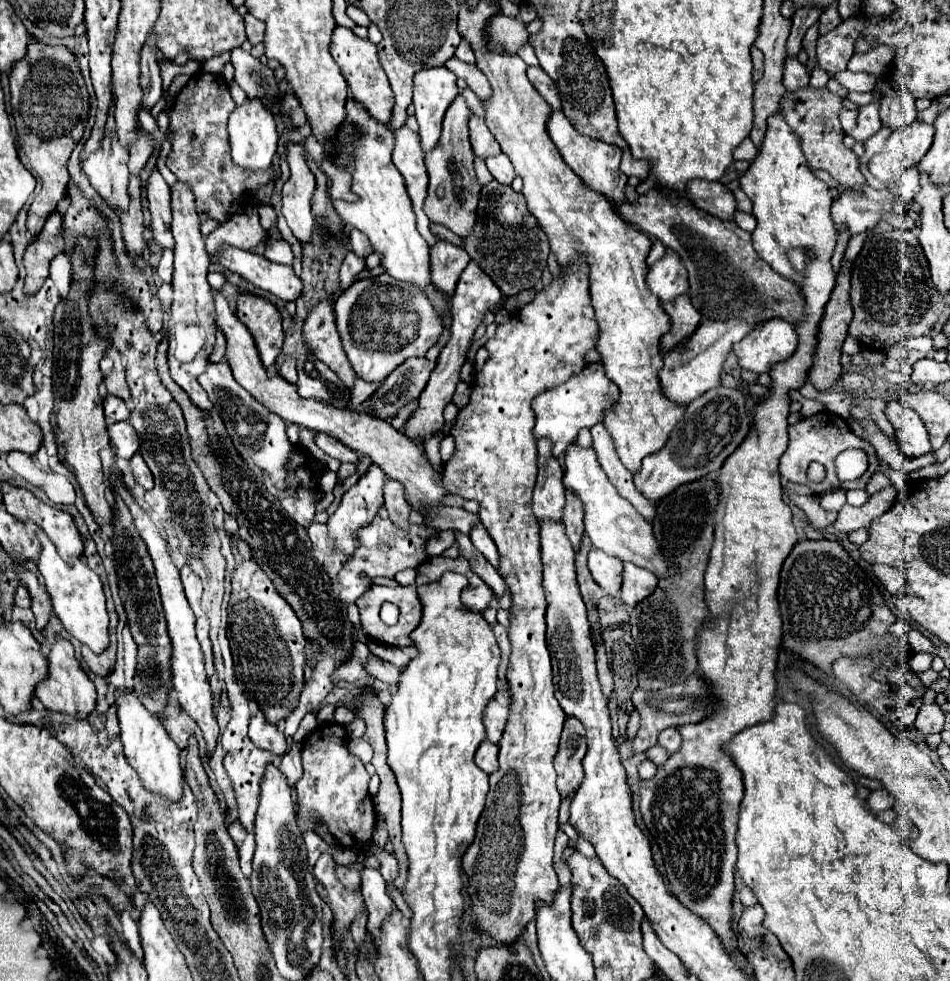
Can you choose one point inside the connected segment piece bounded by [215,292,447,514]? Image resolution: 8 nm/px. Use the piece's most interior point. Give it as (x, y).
(401, 459)

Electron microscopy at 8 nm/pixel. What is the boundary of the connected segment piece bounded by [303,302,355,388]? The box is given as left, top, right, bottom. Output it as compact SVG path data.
M319 302L311 310L307 322L303 324L303 338L309 344L309 348L315 352L315 356L323 360L343 380L345 386L353 388L355 372L343 352L341 338L335 328L331 302Z

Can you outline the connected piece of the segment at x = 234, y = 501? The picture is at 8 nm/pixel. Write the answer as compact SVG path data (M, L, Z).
M167 340L159 344L155 364L159 368L163 384L181 406L183 416L187 420L193 460L201 468L211 490L221 500L223 510L237 518L239 536L251 546L253 556L257 564L261 566L261 570L269 576L277 592L295 610L297 618L303 624L305 638L317 642L327 654L331 654L335 658L335 664L349 660L351 648L353 648L353 640L351 640L353 624L347 618L347 606L343 610L339 594L333 588L331 578L327 576L327 572L323 570L323 564L313 554L313 546L307 536L307 530L299 526L295 520L291 520L291 516L283 510L283 506L279 504L275 496L269 496L267 488L263 486L263 480L259 480L259 472L255 472L255 466L249 462L243 462L243 458L237 454L225 430L221 416L215 410L203 412L197 406L193 406L193 402L183 392L183 388L173 382L173 378L169 376L169 366L167 366Z

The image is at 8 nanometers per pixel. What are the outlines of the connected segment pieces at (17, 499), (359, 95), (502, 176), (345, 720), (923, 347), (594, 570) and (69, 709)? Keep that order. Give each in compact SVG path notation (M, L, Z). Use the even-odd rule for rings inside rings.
M3 482L3 504L21 522L31 520L55 542L59 554L73 562L73 558L83 556L83 538L69 512L57 510L41 500L37 500L29 490L11 486Z
M337 26L335 32L333 32L333 44L331 44L331 54L337 62L337 66L341 68L341 74L345 76L349 88L351 88L351 94L357 102L361 102L369 114L381 122L381 124L387 124L391 120L391 110L395 106L395 96L393 96L393 90L387 82L387 76L379 64L379 58L377 58L377 48L365 38L359 38L355 36L349 28L343 28L343 26Z
M497 154L497 156L491 156L485 160L491 176L501 182L501 184L511 184L515 180L515 170L513 170L513 164L511 160L507 158L507 154Z
M337 706L337 708L335 708L335 722L337 722L337 724L349 726L349 724L353 722L353 718L355 718L355 714L353 714L349 708L345 708L345 706Z
M929 337L908 338L899 342L908 351L915 350L926 356L926 354L933 348L932 340Z
M591 550L589 552L589 572L593 576L593 580L609 594L609 596L617 596L621 590L621 578L623 578L623 564L609 556L603 554L601 550Z
M59 638L55 642L55 646L51 648L51 654L49 654L49 678L45 682L39 682L39 686L35 690L35 696L41 700L41 704L47 710L63 712L63 714L79 718L79 720L87 718L95 710L97 690L93 686L93 682L89 680L89 676L83 672L81 664L75 658L75 650L67 640Z

